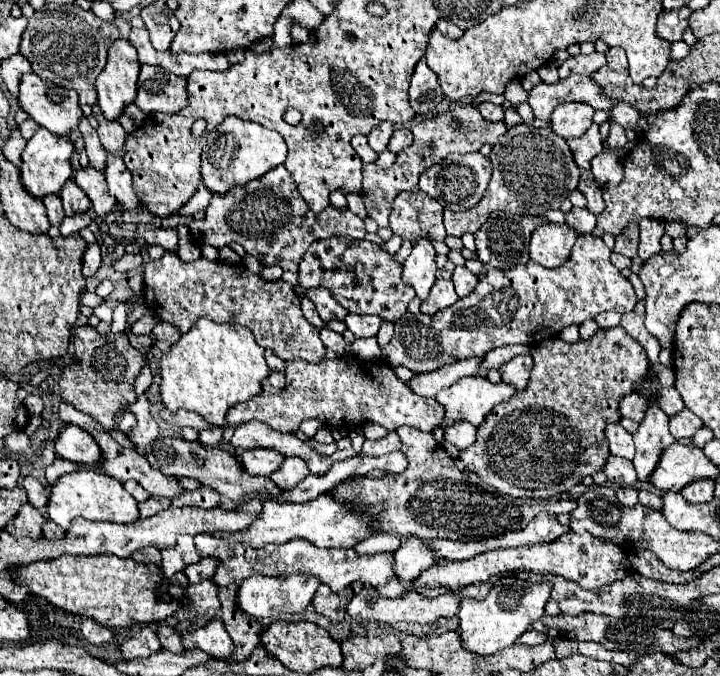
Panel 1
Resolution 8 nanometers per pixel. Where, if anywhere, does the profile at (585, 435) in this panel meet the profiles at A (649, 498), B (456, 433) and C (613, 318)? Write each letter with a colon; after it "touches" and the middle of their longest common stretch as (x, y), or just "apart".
A: apart
B: touches (473, 443)
C: touches (609, 327)

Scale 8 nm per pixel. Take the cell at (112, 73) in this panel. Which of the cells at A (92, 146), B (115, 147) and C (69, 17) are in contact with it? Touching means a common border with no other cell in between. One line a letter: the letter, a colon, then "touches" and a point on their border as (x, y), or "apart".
A: apart
B: touches (104, 115)
C: touches (102, 70)

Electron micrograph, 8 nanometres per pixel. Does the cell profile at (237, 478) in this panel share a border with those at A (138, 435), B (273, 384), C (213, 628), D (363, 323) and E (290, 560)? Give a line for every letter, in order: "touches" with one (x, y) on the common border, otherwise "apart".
A: touches (152, 441)
B: apart
C: apart
D: apart
E: apart

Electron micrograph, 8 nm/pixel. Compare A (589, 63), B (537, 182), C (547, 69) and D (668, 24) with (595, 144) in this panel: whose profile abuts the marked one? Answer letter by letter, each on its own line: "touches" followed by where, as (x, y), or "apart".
A: apart
B: touches (572, 156)
C: apart
D: apart

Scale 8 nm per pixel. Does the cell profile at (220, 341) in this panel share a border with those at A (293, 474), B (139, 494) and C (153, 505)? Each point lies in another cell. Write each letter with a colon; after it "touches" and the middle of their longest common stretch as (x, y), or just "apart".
A: apart
B: apart
C: apart

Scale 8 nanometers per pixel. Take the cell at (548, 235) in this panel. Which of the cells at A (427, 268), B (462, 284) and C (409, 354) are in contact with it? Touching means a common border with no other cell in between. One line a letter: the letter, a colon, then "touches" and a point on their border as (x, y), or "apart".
A: apart
B: apart
C: touches (559, 265)

